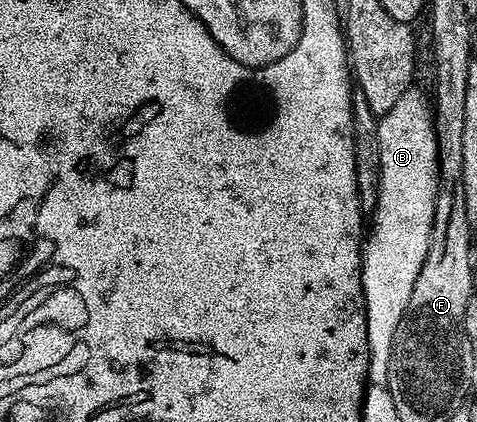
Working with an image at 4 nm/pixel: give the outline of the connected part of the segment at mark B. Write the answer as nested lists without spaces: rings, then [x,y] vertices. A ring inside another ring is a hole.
[[[411,88],[404,92],[404,96],[400,96],[400,100],[396,100],[396,104],[392,104],[392,108],[388,108],[386,114],[381,115],[378,119],[378,135],[380,136],[380,176],[381,180],[378,181],[378,199],[374,205],[372,211],[372,217],[374,217],[374,227],[369,227],[368,233],[364,238],[364,245],[362,248],[362,295],[366,301],[366,323],[368,324],[368,372],[366,377],[368,379],[369,385],[372,386],[385,386],[386,381],[388,380],[388,360],[392,360],[392,340],[396,336],[396,328],[400,324],[400,320],[404,316],[404,312],[408,308],[408,300],[412,300],[412,288],[416,285],[416,276],[420,276],[420,268],[424,264],[424,256],[428,256],[428,244],[430,243],[430,233],[432,232],[432,220],[434,219],[434,205],[436,204],[436,192],[438,191],[438,136],[434,131],[434,115],[432,113],[432,102],[429,97],[426,98],[424,95],[418,91],[418,88]]]

